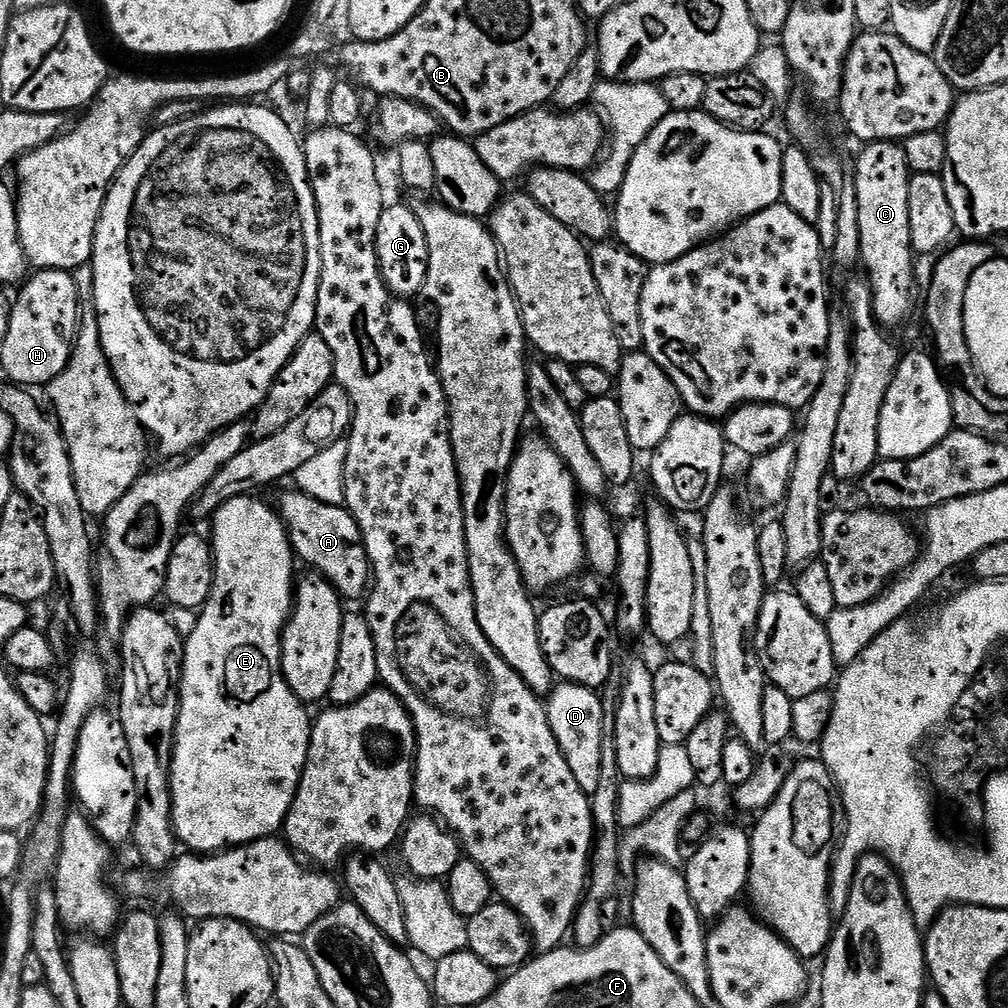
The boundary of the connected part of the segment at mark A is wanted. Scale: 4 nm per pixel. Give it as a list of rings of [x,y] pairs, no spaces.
[[[291,491],[281,494],[278,511],[293,553],[316,571],[313,573],[333,584],[345,601],[356,600],[360,595],[361,599],[370,588],[370,569],[358,522],[339,504],[318,502],[318,498],[310,498],[305,492]]]

